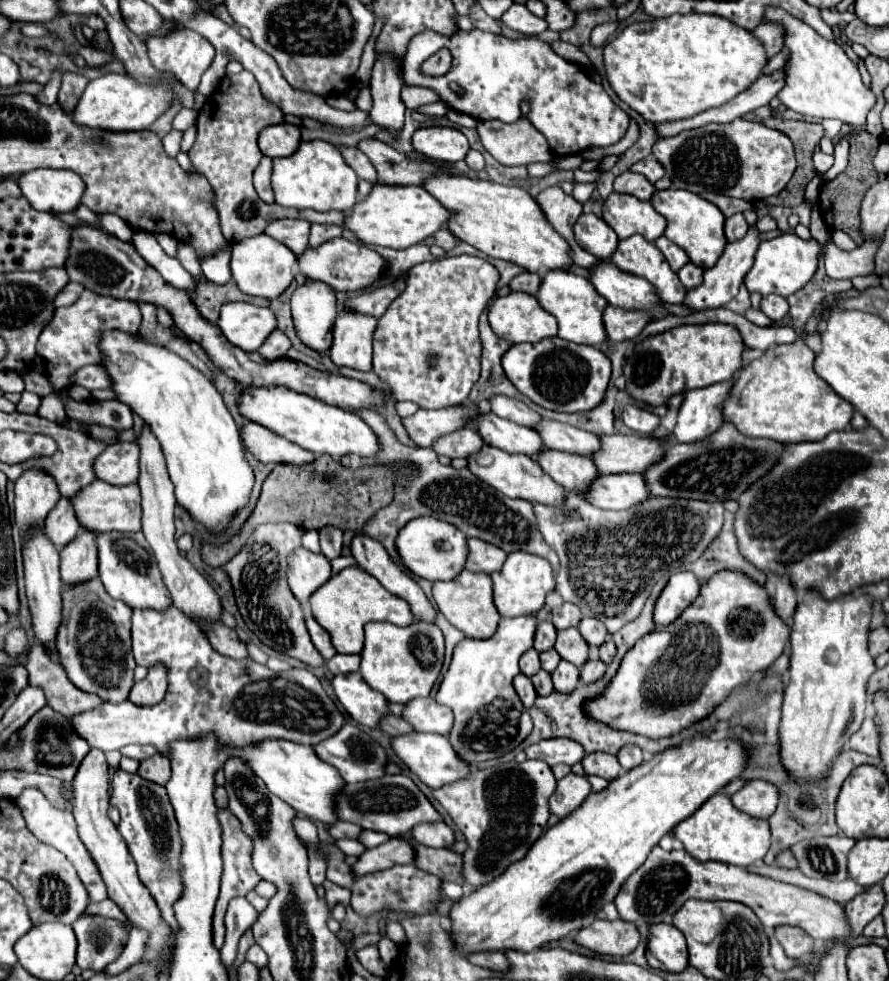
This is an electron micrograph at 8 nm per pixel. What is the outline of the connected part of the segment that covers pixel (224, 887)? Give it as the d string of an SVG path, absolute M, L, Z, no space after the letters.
M219 811L219 821L223 827L223 879L221 879L221 895L217 899L215 913L213 913L213 945L217 949L221 949L223 939L225 939L223 917L227 911L227 903L233 897L247 895L247 891L255 889L255 885L261 881L251 865L251 841L247 841L247 835L239 829L239 821L235 821L233 813L229 813L229 811Z

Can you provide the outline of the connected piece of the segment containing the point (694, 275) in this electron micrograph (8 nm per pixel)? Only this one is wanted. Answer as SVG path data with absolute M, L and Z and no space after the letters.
M693 263L683 265L683 267L677 271L677 275L679 275L681 283L683 283L687 289L693 289L693 287L697 287L697 285L703 283L703 269L697 267L697 265L693 265Z

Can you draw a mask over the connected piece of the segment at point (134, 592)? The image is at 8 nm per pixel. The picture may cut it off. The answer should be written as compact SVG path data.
M99 533L95 541L99 579L113 599L121 599L133 609L165 609L171 603L169 591L155 565L155 555L143 533Z

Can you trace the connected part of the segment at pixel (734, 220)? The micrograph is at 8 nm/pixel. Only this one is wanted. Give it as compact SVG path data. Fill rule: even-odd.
M735 213L733 217L725 219L725 239L727 239L727 243L743 239L747 235L747 231L749 231L749 225L743 219L741 213Z

